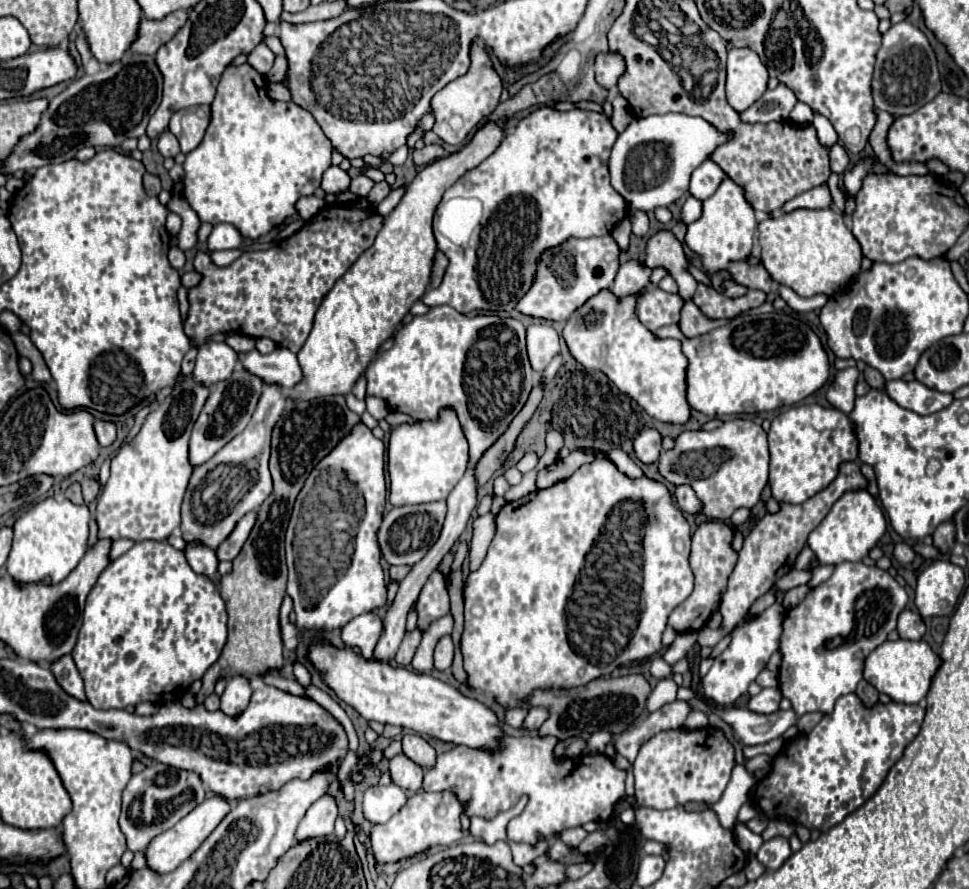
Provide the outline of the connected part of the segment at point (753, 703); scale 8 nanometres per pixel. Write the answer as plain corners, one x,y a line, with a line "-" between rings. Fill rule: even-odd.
771,687
771,689
761,689
761,693
751,697
747,707
753,713
769,715
769,713
775,713
779,709
779,701
781,701
781,691
777,687

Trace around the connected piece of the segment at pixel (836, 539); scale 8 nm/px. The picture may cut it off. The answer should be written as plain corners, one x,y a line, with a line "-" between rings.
867,489
847,491
841,499
837,499
827,513
827,517
809,533
809,547
817,555
821,565
839,565
843,561
861,561
881,539
885,533
887,521

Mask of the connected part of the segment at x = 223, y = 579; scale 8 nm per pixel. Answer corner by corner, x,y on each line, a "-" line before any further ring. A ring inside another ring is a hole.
343,395
317,397
313,401
293,401
293,411
283,411
273,427
269,471
273,477
273,493
257,509
257,521
245,541
241,553
233,559
233,569
219,577
219,593
227,605
229,635
219,659
203,675
199,699
213,693
215,681
221,677
245,675
259,677
265,671
283,665
283,643
279,631
279,607
285,597
287,565
285,565
285,529
291,517
291,507
301,491
311,469
339,443
351,427
359,423
359,415
349,411

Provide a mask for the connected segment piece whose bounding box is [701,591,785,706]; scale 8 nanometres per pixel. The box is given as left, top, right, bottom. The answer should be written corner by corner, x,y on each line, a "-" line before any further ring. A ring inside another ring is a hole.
775,591
775,603
769,609
765,609
761,615
747,619
747,623
733,633
729,647
713,661
711,669
701,679
703,695
707,697
707,700
715,701
715,704
722,706
734,704
737,697
747,693
749,683
755,681
755,677
765,669
769,657
779,647
777,645
779,643
779,631
781,631
781,621
783,621
783,615
785,615
783,595
785,595
785,591

